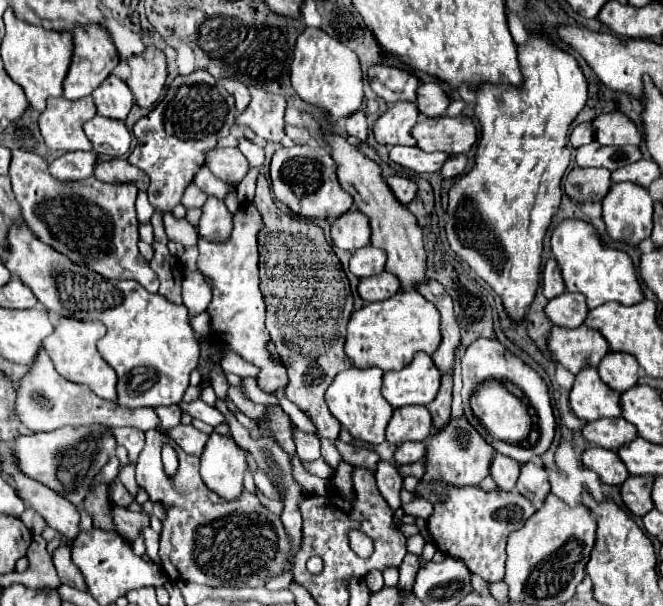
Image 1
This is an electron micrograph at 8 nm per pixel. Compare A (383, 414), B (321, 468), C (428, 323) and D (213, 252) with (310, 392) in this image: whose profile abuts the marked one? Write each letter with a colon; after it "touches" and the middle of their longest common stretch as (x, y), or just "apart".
A: touches (325, 399)
B: touches (328, 463)
C: touches (345, 340)
D: touches (258, 269)

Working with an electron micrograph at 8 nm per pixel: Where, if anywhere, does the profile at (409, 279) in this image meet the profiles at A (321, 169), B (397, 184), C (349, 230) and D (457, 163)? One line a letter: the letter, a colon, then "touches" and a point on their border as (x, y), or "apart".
A: touches (337, 177)
B: touches (393, 194)
C: touches (368, 221)
D: apart

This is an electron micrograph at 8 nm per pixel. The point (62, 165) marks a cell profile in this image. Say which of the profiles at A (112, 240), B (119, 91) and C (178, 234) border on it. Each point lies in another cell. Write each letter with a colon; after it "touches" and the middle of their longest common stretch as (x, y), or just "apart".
A: touches (61, 179)
B: apart
C: apart

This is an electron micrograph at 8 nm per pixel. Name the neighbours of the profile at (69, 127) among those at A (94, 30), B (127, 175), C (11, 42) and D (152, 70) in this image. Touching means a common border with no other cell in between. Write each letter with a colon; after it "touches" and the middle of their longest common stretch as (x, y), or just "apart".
A: touches (76, 99)
B: apart
C: touches (47, 100)
D: apart

